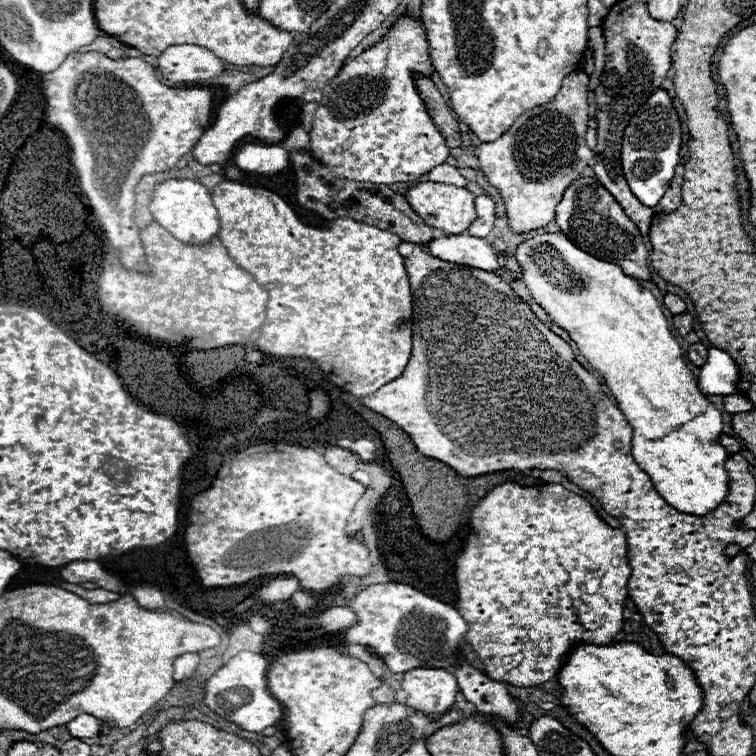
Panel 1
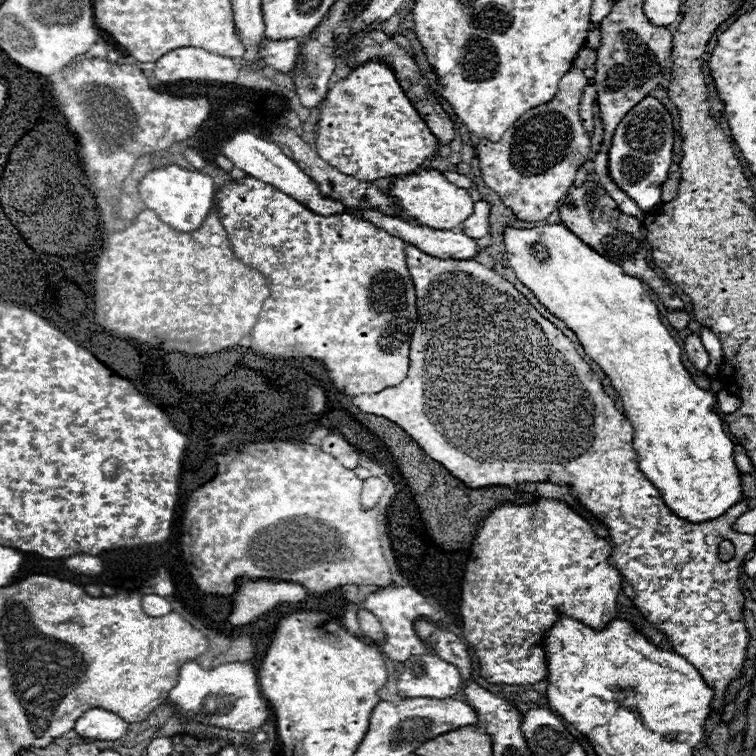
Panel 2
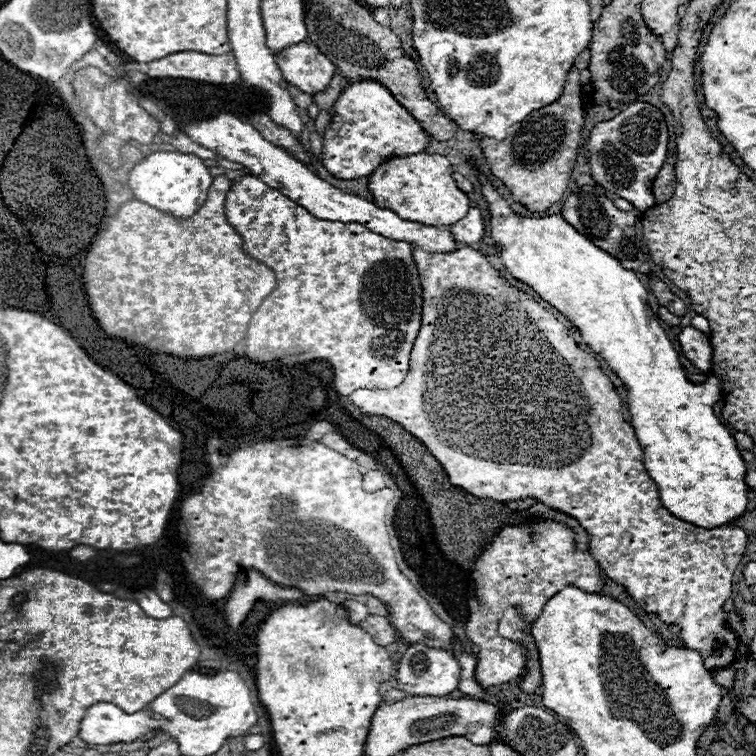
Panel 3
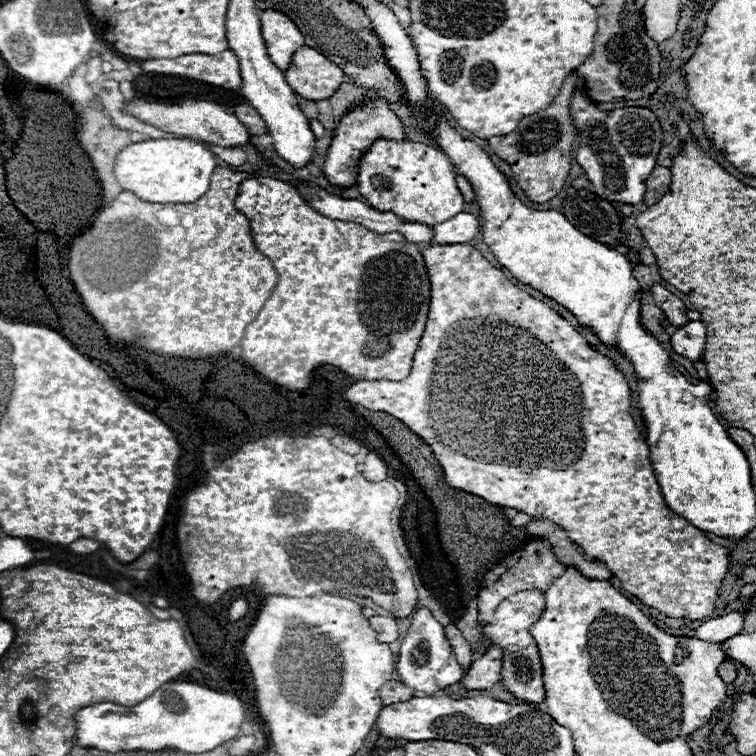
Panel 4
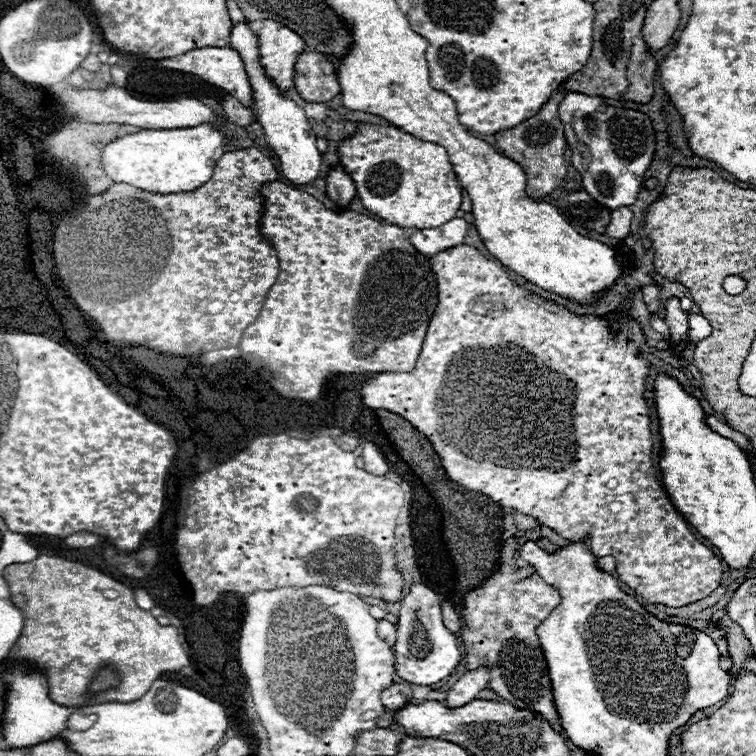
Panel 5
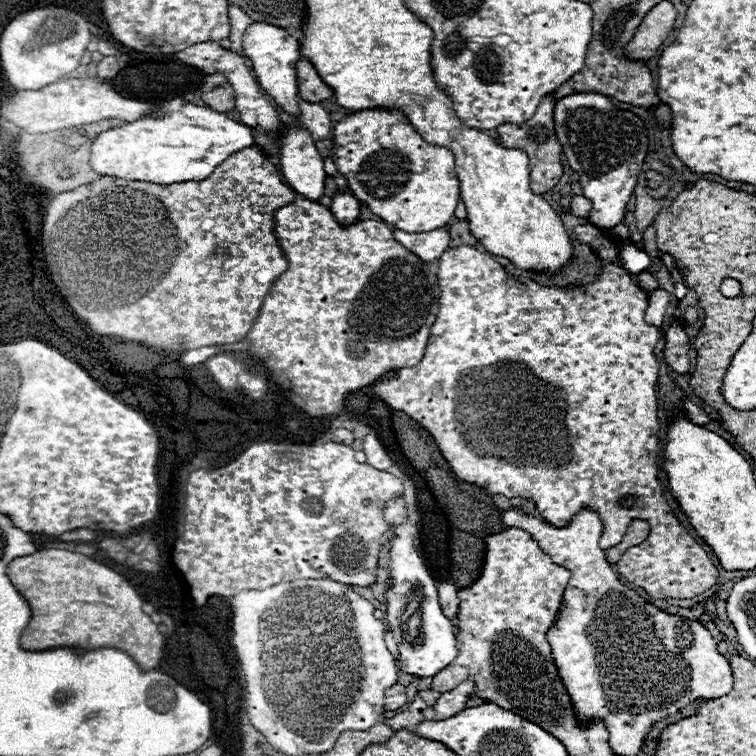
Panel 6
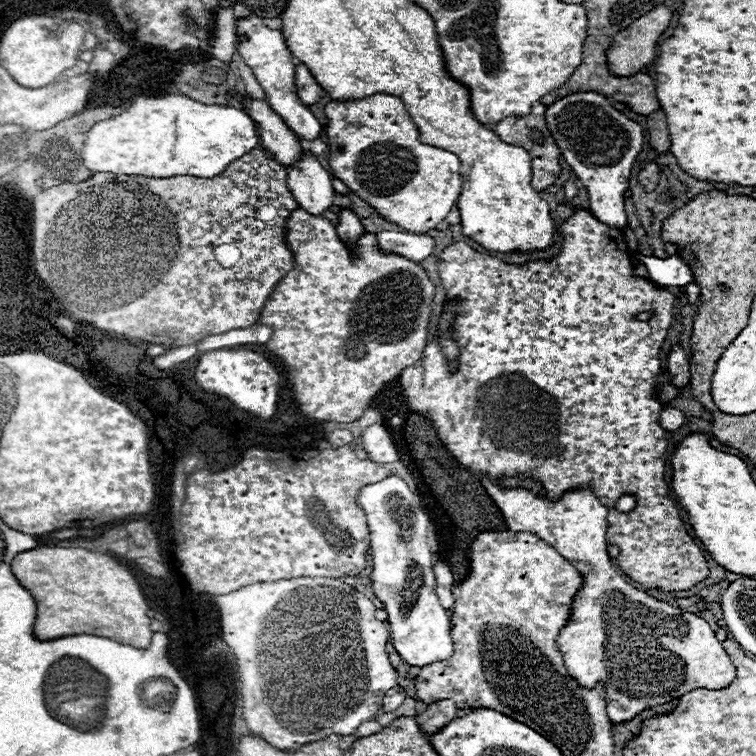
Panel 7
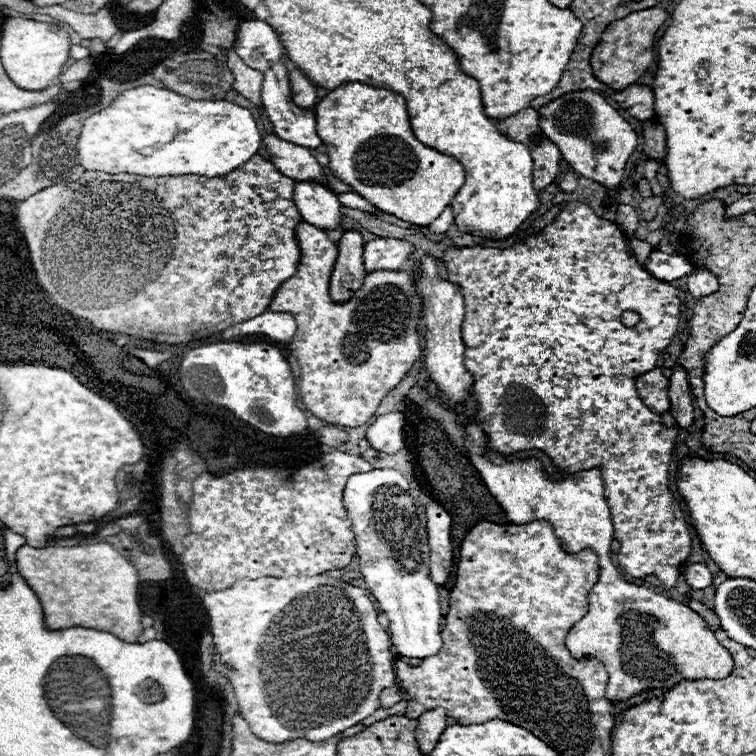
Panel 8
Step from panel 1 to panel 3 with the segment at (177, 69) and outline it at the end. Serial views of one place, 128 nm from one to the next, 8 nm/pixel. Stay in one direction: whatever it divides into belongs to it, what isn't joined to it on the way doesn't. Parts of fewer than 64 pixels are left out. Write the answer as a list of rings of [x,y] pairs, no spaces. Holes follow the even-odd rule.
[[[176,52],[152,60],[146,74],[152,78],[188,78],[212,84],[236,84],[240,78],[232,54],[210,56],[202,52]]]

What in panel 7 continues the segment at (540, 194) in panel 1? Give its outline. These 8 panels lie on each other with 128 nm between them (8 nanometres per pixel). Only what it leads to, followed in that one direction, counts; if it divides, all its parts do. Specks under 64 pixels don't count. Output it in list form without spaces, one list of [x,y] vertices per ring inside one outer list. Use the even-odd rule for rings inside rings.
[[[536,102],[536,106],[532,108],[532,112],[528,116],[516,118],[516,116],[508,116],[504,120],[500,120],[496,124],[496,134],[508,142],[508,144],[516,144],[516,146],[524,146],[530,154],[532,154],[532,186],[536,190],[544,190],[550,184],[554,184],[554,180],[560,174],[560,150],[546,126],[546,118],[544,118],[546,106]]]

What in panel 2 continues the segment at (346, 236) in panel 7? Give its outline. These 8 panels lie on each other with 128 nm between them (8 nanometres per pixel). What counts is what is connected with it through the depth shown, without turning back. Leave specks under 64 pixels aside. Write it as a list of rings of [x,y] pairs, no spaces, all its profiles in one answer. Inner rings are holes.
[[[378,60],[358,66],[328,92],[316,124],[314,146],[330,166],[368,182],[408,174],[440,148],[436,136],[402,92],[394,72]]]

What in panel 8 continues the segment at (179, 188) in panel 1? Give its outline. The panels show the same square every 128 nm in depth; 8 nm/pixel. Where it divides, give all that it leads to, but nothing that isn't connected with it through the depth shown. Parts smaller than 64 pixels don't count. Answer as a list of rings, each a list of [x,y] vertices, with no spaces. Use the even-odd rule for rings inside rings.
[[[150,84],[124,90],[112,100],[110,106],[86,118],[76,144],[80,164],[86,170],[96,170],[106,174],[128,172],[128,174],[142,174],[154,178],[182,176],[182,174],[220,178],[236,170],[244,162],[248,162],[248,158],[252,158],[260,146],[262,146],[262,136],[250,110],[226,100],[192,100],[168,88],[156,88]]]

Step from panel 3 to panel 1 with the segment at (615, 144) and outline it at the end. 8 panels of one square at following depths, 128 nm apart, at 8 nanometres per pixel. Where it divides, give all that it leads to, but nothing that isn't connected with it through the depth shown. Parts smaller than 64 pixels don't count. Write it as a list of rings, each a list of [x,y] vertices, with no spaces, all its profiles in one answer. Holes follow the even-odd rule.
[[[656,90],[642,106],[640,110],[630,118],[624,138],[622,138],[622,172],[624,178],[632,190],[632,194],[644,204],[654,208],[664,192],[670,186],[670,180],[674,178],[674,168],[680,160],[680,140],[682,140],[682,128],[680,128],[678,114],[672,106],[670,96],[666,90]]]

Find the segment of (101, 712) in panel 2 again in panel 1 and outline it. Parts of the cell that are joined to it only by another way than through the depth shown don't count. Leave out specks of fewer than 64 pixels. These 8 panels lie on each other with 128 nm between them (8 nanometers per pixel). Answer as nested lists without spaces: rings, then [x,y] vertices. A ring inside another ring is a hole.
[[[80,714],[78,718],[74,718],[72,722],[66,724],[68,732],[74,738],[94,738],[100,734],[100,726],[102,726],[102,720],[98,720],[92,714]]]

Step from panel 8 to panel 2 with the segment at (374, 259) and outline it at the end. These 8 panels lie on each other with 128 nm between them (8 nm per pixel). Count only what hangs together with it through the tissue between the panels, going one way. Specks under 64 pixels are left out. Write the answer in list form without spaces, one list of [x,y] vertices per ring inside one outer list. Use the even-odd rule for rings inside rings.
[[[482,200],[476,202],[476,204],[474,204],[474,212],[472,212],[472,216],[470,216],[466,222],[462,222],[460,230],[462,230],[464,234],[468,234],[468,238],[474,238],[474,240],[486,236],[486,234],[490,232],[488,214],[490,214],[490,206],[488,206],[488,202],[482,202]]]

